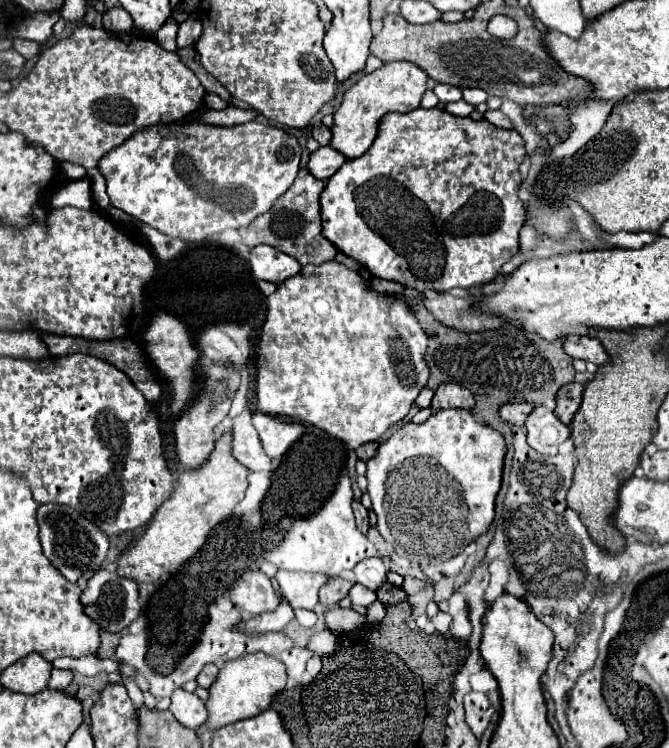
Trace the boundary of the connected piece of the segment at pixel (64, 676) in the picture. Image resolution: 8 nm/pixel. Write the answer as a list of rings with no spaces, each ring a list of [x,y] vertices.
[[[52,670],[52,678],[50,678],[48,686],[52,690],[60,690],[62,692],[62,690],[66,690],[70,686],[72,678],[74,678],[72,670]]]

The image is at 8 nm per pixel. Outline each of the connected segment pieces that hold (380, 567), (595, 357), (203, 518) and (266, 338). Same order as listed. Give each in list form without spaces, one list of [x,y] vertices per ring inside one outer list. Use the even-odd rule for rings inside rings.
[[[374,556],[374,558],[364,558],[360,560],[360,564],[356,564],[354,574],[356,574],[356,582],[368,586],[370,590],[378,590],[384,582],[386,582],[386,566],[382,562],[382,558]]]
[[[566,336],[564,338],[564,352],[572,358],[580,358],[594,364],[608,362],[608,354],[604,352],[602,344],[592,336]]]
[[[224,432],[216,440],[216,448],[200,468],[184,470],[178,476],[172,496],[156,510],[152,524],[148,524],[148,528],[142,536],[138,536],[134,546],[130,546],[118,558],[116,574],[144,584],[178,570],[200,550],[210,530],[232,516],[234,506],[244,498],[244,492],[248,488],[246,476],[248,470],[232,456],[230,432]]]
[[[336,260],[320,264],[320,266],[304,266],[302,272],[298,276],[288,278],[286,282],[282,282],[278,286],[278,290],[274,294],[268,296],[268,316],[266,322],[262,326],[262,334],[260,334],[260,344],[258,344],[258,356],[256,356],[256,398],[260,412],[264,414],[272,414],[272,416],[286,416],[292,420],[298,420],[302,424],[312,424],[324,432],[328,432],[330,436],[342,440],[348,448],[356,450],[358,446],[362,446],[364,442],[372,442],[378,440],[392,424],[400,422],[412,402],[416,400],[418,392],[426,386],[426,380],[430,376],[430,370],[424,362],[424,352],[428,346],[428,336],[424,334],[424,330],[420,328],[420,324],[416,322],[412,310],[408,304],[404,304],[402,300],[384,294],[384,292],[374,292],[370,288],[364,286],[364,280],[358,272],[348,270],[346,266],[338,264]]]

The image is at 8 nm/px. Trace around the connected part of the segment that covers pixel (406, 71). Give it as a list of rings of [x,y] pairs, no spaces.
[[[412,62],[384,64],[372,74],[362,76],[352,88],[344,92],[344,100],[340,108],[334,112],[334,126],[330,128],[332,130],[330,146],[348,160],[362,156],[376,138],[378,120],[388,112],[408,112],[418,108],[422,94],[426,90],[426,82],[428,76]]]

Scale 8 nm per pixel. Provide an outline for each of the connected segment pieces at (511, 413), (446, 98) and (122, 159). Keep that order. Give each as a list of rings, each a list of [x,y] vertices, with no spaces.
[[[502,404],[500,406],[500,418],[506,420],[508,424],[516,424],[516,426],[522,426],[526,416],[532,412],[532,404]]]
[[[436,84],[434,94],[436,94],[436,96],[438,96],[438,100],[440,100],[440,102],[444,102],[444,104],[462,100],[462,90],[460,90],[460,88],[456,88],[456,86],[450,86],[450,84]]]
[[[260,120],[248,122],[248,124],[240,124],[240,126],[212,126],[206,122],[176,122],[176,124],[156,124],[152,128],[144,128],[140,132],[136,132],[136,136],[132,136],[132,140],[128,140],[128,144],[120,144],[120,148],[114,148],[112,152],[108,152],[108,156],[104,156],[104,160],[100,160],[98,164],[100,174],[106,178],[106,186],[108,186],[108,196],[110,196],[110,206],[126,212],[128,216],[156,228],[158,232],[170,236],[170,238],[178,238],[184,242],[200,242],[206,240],[214,234],[220,234],[228,228],[242,228],[248,226],[256,216],[268,212],[274,202],[292,186],[298,170],[300,170],[300,144],[298,138],[294,134],[288,134],[286,130],[272,126],[272,124],[262,124]]]

